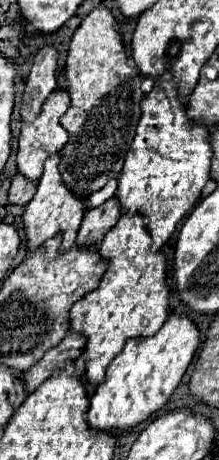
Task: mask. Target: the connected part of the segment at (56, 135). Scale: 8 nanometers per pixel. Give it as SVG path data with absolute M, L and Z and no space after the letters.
M55 89L47 101L43 103L41 107L41 113L37 115L37 119L33 123L25 123L21 127L21 135L19 135L19 151L17 151L17 169L19 173L23 173L27 179L39 179L41 173L43 173L43 163L45 159L55 153L55 151L61 151L63 145L67 143L69 139L69 133L61 127L59 123L59 117L69 109L69 101L71 97L67 95L67 89Z

